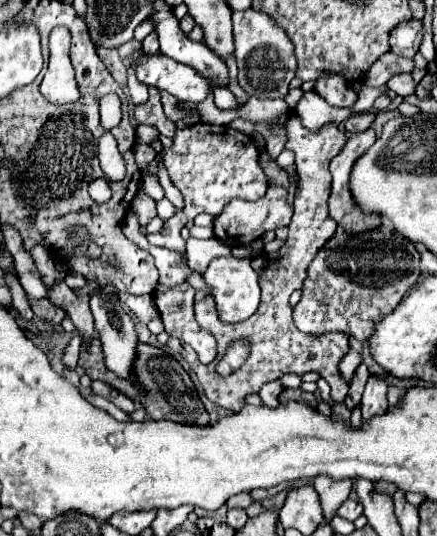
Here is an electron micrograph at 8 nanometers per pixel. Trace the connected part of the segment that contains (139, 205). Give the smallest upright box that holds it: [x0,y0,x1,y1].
[132,191,156,227]

